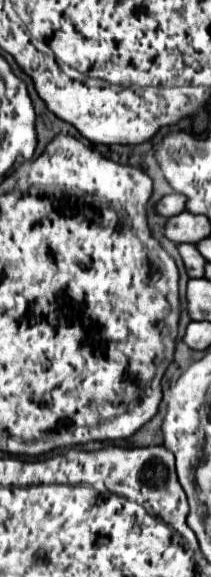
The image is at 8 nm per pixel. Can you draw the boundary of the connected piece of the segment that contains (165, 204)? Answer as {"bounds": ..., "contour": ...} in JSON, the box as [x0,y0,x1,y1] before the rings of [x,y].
{"bounds":[156,194,188,218],"contour":[[[168,194],[168,196],[164,196],[164,198],[158,202],[156,210],[158,210],[158,214],[170,218],[170,216],[176,216],[176,214],[180,214],[180,212],[186,210],[186,200],[188,200],[188,198],[182,196],[182,194]]]}

